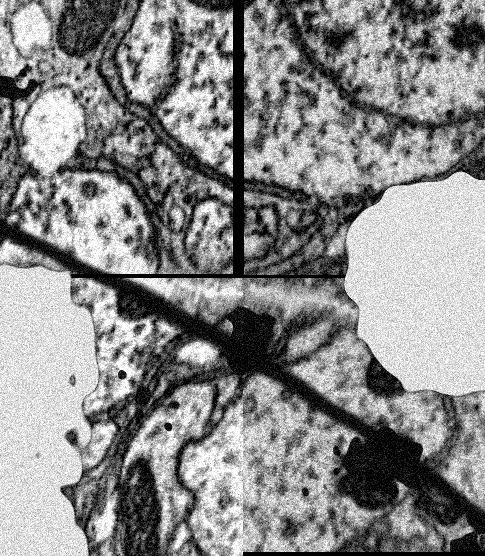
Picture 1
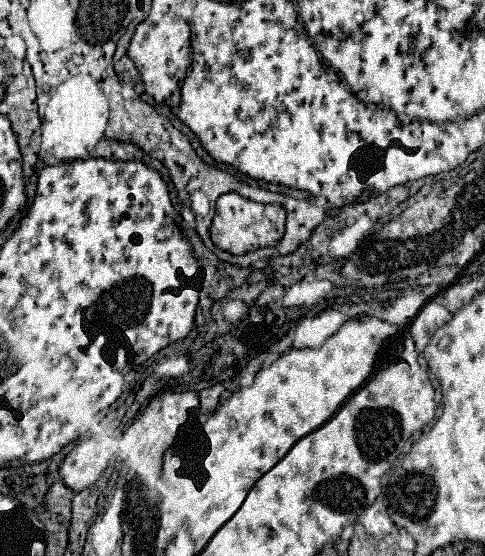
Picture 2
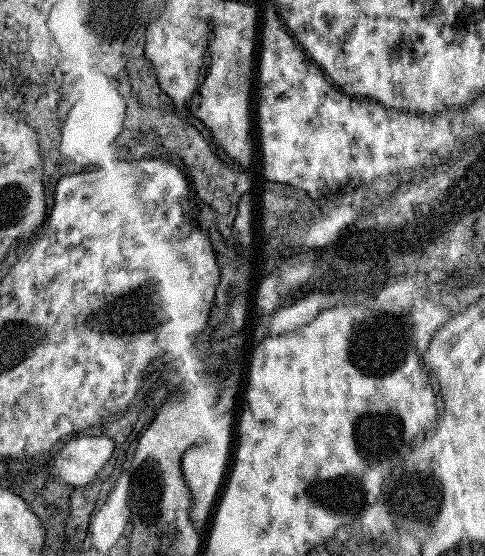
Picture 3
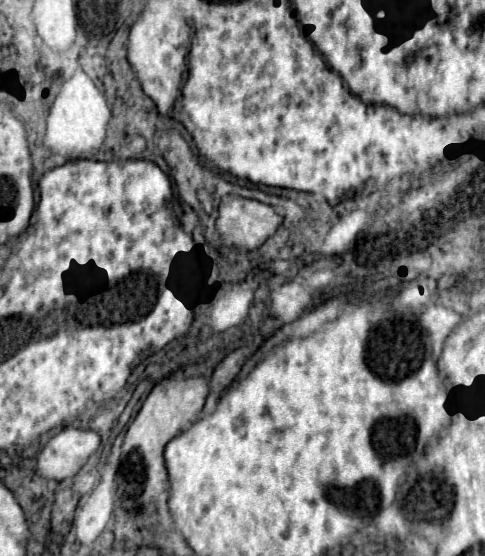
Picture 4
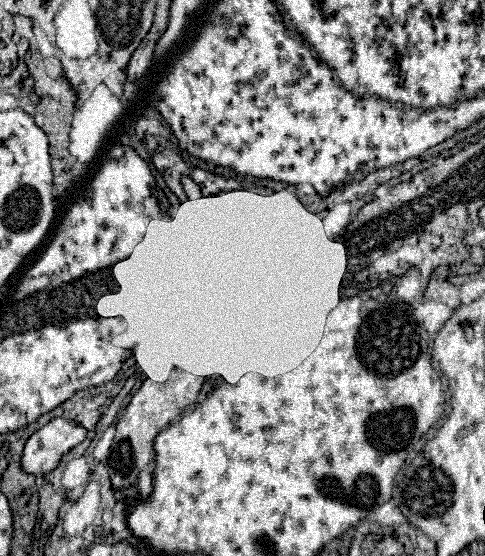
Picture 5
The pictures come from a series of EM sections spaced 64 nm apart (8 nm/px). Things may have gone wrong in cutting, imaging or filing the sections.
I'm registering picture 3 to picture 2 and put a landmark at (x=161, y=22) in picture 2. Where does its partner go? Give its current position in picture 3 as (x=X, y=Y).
(x=181, y=22)

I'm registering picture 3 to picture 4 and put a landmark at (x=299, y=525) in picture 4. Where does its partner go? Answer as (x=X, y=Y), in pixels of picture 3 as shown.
(x=280, y=517)

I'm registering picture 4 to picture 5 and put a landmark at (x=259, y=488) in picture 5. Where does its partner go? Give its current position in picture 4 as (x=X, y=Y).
(x=266, y=492)

